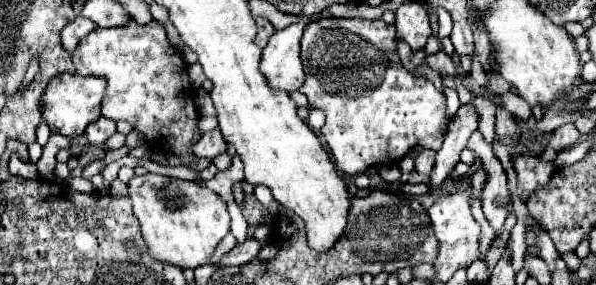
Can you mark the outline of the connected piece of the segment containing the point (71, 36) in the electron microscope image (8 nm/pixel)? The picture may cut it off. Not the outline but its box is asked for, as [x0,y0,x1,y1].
[61,16,99,52]

